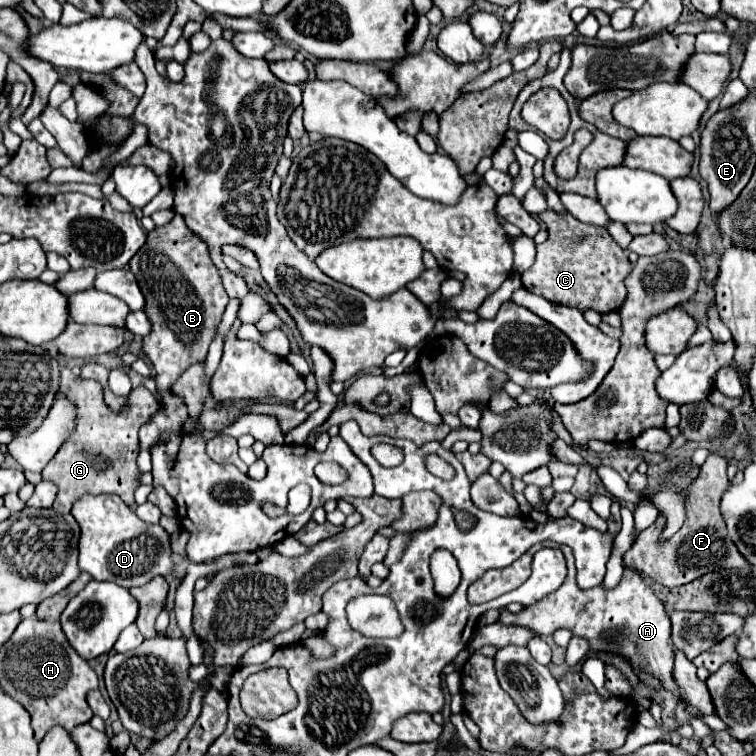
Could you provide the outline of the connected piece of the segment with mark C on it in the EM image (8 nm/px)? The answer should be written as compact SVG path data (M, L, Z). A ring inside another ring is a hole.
M545 209L539 213L539 219L547 225L549 237L545 243L537 245L535 263L521 275L523 287L547 301L575 307L579 311L617 311L627 297L625 277L633 269L625 249L619 247L603 227L581 223L569 213Z

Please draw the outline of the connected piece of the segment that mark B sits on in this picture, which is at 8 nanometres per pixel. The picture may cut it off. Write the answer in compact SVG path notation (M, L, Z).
M175 215L171 223L155 227L147 235L145 247L141 247L141 251L129 261L129 269L145 295L145 313L151 321L151 333L143 337L143 351L155 369L155 385L161 397L161 411L139 429L139 447L149 449L157 443L161 431L179 429L185 421L187 409L181 399L171 395L169 387L189 363L207 357L215 325L219 323L229 297L223 289L217 267L207 255L205 243L185 227L181 215Z

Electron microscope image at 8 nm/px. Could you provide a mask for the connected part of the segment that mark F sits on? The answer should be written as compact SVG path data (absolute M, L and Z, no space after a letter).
M711 453L691 487L687 499L687 521L681 527L681 531L677 531L667 543L659 545L657 537L663 529L663 519L659 517L657 523L645 529L639 535L639 541L635 541L635 545L625 553L623 557L625 567L637 569L649 579L661 583L663 587L679 587L691 583L693 579L709 571L717 571L721 567L745 567L745 559L741 559L737 547L733 547L733 541L725 535L725 521L719 511L721 495L725 487L729 487L725 469L727 469L727 461L721 455Z

